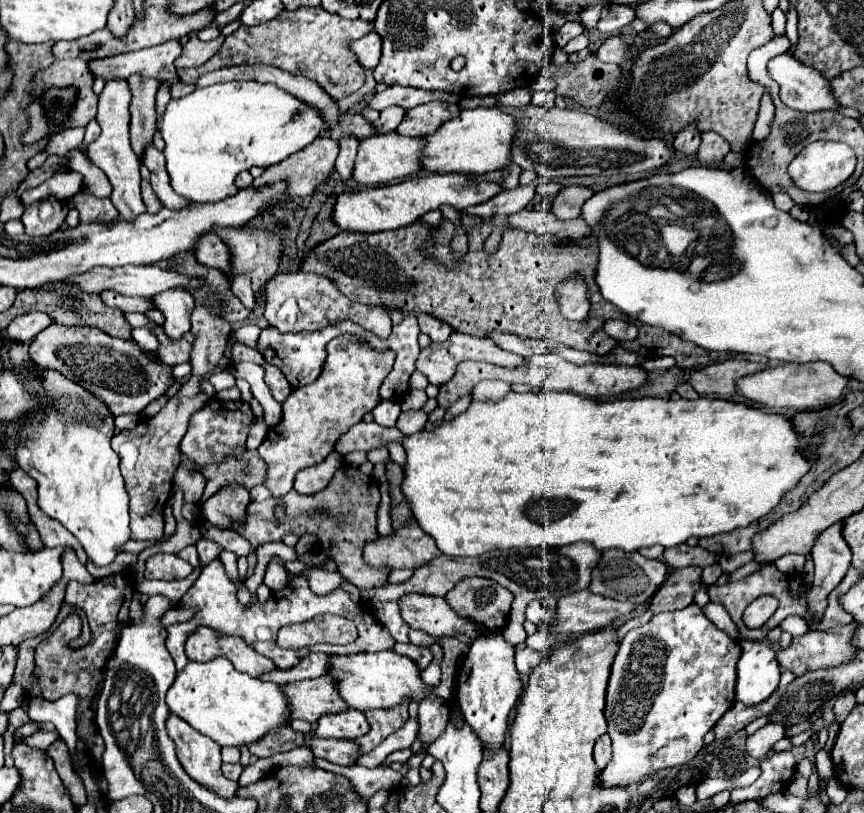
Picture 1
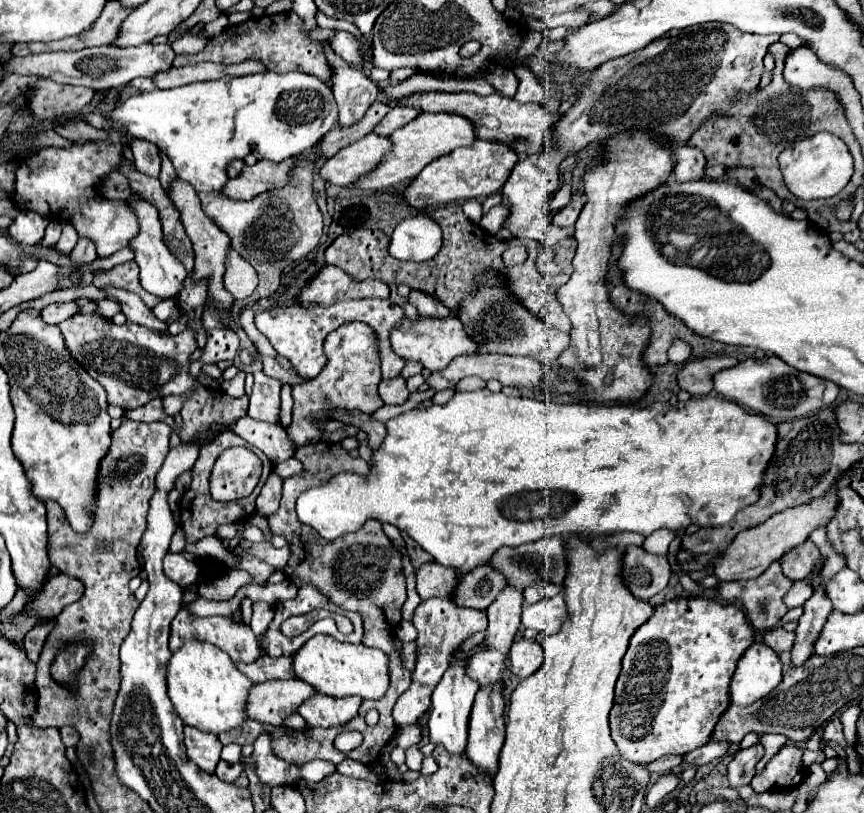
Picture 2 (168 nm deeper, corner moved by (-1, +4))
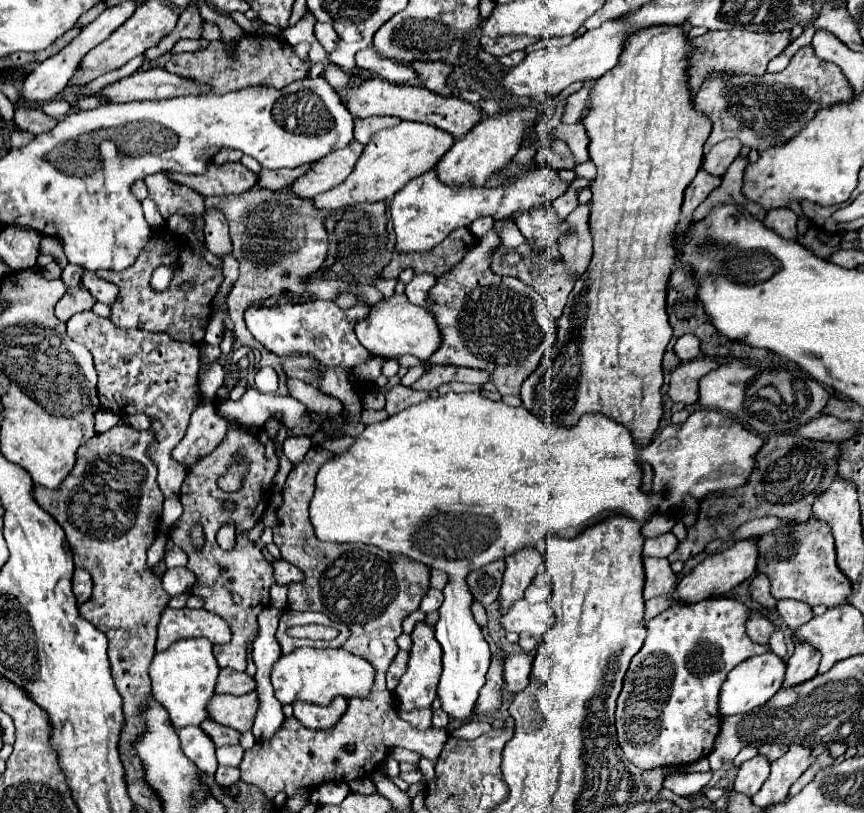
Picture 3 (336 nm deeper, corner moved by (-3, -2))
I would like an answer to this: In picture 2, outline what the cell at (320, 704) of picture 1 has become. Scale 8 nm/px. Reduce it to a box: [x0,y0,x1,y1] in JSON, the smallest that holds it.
[248,678,316,724]

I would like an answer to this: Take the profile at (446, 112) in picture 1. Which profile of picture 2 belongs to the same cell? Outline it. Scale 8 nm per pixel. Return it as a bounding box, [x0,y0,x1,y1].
[376,106,422,136]

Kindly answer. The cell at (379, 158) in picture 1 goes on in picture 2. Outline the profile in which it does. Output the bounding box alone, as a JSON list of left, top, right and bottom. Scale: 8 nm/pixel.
[320,134,390,186]

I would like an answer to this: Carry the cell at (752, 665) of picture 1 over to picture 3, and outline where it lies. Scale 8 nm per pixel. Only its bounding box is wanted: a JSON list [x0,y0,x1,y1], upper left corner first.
[718,652,786,716]

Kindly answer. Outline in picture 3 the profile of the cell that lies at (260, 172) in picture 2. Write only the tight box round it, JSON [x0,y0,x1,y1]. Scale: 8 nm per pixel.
[166,162,256,196]

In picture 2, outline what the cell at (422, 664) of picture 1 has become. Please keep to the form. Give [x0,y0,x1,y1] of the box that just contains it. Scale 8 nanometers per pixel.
[402,642,416,670]

